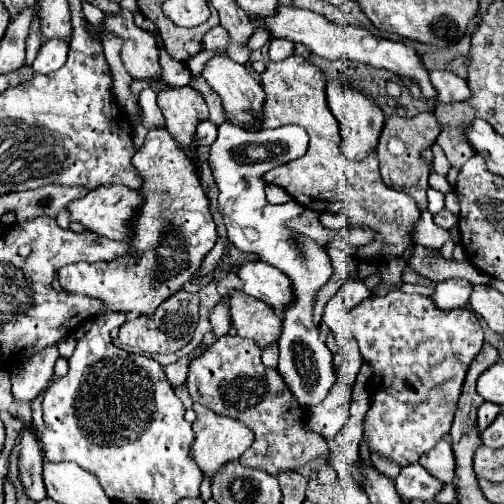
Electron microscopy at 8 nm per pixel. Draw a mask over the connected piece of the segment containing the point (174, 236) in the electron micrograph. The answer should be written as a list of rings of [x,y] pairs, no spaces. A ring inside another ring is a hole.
[[[165,128],[147,132],[145,144],[133,156],[133,164],[143,176],[141,194],[145,202],[135,218],[135,234],[129,240],[129,244],[141,252],[141,258],[137,258],[135,264],[129,264],[129,260],[115,260],[115,264],[113,262],[67,264],[59,270],[59,284],[63,290],[81,292],[81,294],[103,300],[107,304],[107,310],[113,310],[113,312],[151,314],[163,300],[167,300],[171,294],[181,290],[183,284],[191,280],[191,276],[197,272],[207,252],[215,246],[217,230],[209,212],[209,200],[201,188],[193,162],[189,160],[187,152],[175,144],[175,140]]]

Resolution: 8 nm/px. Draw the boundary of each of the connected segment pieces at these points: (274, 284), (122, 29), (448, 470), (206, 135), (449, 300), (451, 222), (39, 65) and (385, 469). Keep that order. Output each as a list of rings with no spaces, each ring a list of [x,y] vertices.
[[[247,262],[237,270],[237,276],[245,282],[245,294],[271,304],[271,308],[275,308],[277,312],[283,312],[295,300],[291,280],[271,264]]]
[[[121,10],[117,16],[105,16],[105,28],[123,38],[121,60],[133,80],[155,80],[155,92],[169,88],[161,82],[159,50],[151,34],[133,24],[133,14]]]
[[[439,440],[431,452],[423,454],[419,458],[419,464],[427,468],[427,472],[431,472],[431,476],[441,480],[443,484],[449,484],[455,478],[455,456],[451,444],[445,440]]]
[[[205,120],[203,124],[199,124],[197,134],[195,134],[195,148],[199,146],[211,146],[215,142],[217,136],[217,126],[211,120]]]
[[[451,278],[451,280],[437,284],[433,300],[435,300],[435,304],[439,304],[439,308],[445,308],[445,310],[461,308],[467,304],[467,300],[471,296],[471,288],[473,288],[473,284],[469,280]]]
[[[443,208],[439,214],[433,214],[433,222],[435,222],[437,226],[441,226],[441,228],[447,230],[457,226],[458,218],[453,216],[447,208]]]
[[[45,40],[43,46],[39,48],[39,54],[37,54],[37,58],[35,58],[31,68],[35,72],[41,72],[41,74],[55,72],[65,64],[67,50],[69,50],[67,40]]]
[[[371,452],[370,457],[372,464],[377,468],[377,470],[386,476],[389,476],[392,480],[395,480],[401,471],[401,467],[398,464],[381,457],[381,455],[376,452]]]

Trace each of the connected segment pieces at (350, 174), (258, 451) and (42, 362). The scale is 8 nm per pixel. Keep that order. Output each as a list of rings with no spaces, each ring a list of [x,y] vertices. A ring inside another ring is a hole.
[[[293,54],[281,62],[267,62],[267,70],[261,74],[261,86],[267,94],[263,106],[265,118],[257,126],[267,129],[283,124],[299,124],[309,134],[309,150],[303,158],[277,166],[263,178],[267,184],[287,190],[305,208],[313,208],[317,212],[335,212],[341,214],[349,226],[369,226],[375,230],[375,242],[359,248],[359,260],[379,262],[383,258],[381,254],[399,256],[413,240],[413,226],[419,220],[419,208],[411,196],[393,190],[383,182],[375,152],[361,162],[351,162],[343,156],[339,124],[327,106],[325,84],[327,80],[323,72],[303,56]]]
[[[223,336],[215,340],[203,356],[189,364],[187,388],[193,402],[205,404],[219,416],[241,420],[255,432],[249,454],[241,458],[241,464],[247,468],[259,468],[277,476],[283,470],[299,470],[307,462],[327,458],[333,450],[333,442],[305,426],[303,416],[307,418],[307,410],[295,400],[281,374],[263,366],[261,350],[251,340],[241,336]]]
[[[51,346],[31,356],[31,360],[23,360],[11,372],[13,396],[21,402],[31,402],[39,392],[43,392],[49,380],[53,378],[53,366],[57,358],[59,358],[59,350],[57,346]]]

